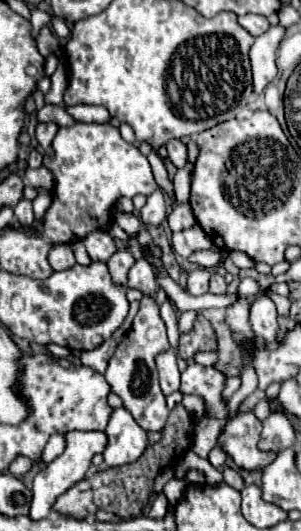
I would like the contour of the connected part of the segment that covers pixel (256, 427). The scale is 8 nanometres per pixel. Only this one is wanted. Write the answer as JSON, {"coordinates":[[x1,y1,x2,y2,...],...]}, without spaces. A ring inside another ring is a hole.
{"coordinates":[[252,412,236,414,232,416,232,420,228,420,220,436,220,448,228,456,232,456,240,468,246,470,264,468,276,458,276,454,258,450,260,432,262,432,262,422]]}

